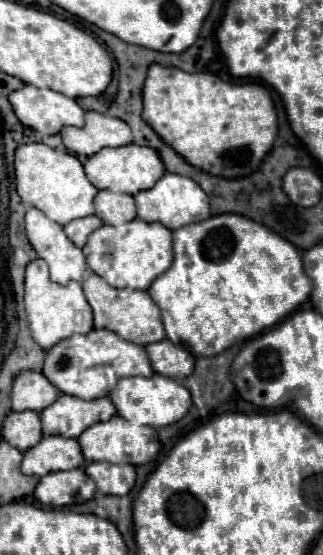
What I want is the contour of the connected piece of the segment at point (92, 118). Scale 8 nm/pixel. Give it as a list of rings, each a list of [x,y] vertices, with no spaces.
[[[86,112],[86,124],[82,128],[60,130],[64,146],[76,156],[92,156],[106,146],[124,146],[132,142],[130,126],[108,114]]]

